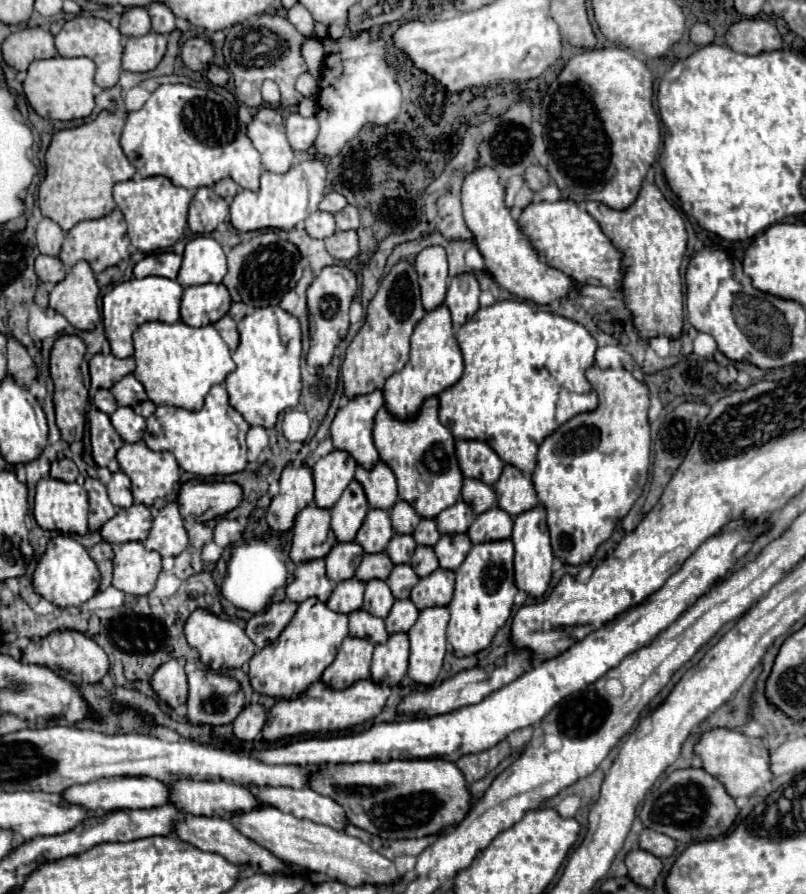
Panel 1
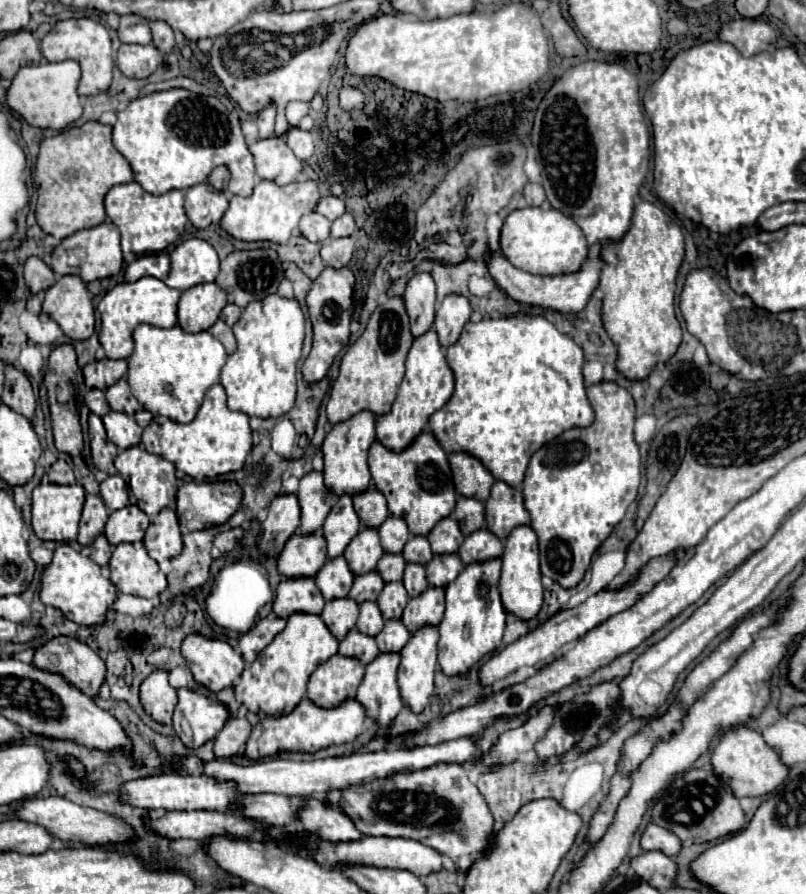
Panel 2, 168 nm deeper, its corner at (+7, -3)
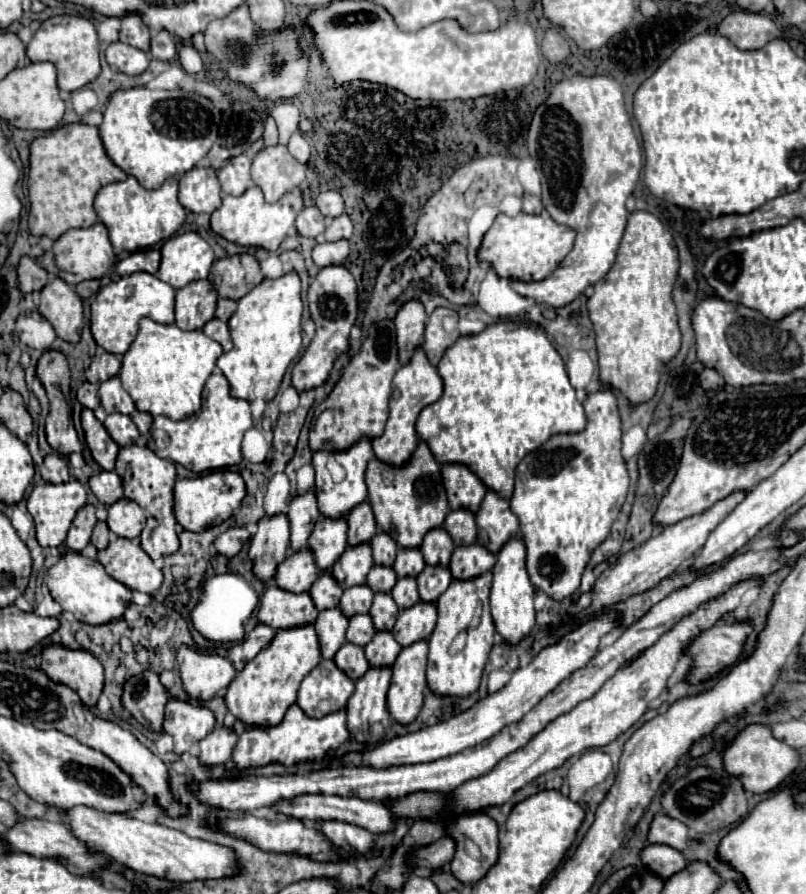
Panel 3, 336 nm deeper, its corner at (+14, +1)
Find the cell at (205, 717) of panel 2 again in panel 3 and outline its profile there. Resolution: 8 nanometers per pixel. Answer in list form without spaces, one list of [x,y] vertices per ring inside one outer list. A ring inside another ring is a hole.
[[[171,697],[165,705],[163,731],[175,741],[175,753],[189,751],[215,727],[215,715],[205,705],[179,701]]]

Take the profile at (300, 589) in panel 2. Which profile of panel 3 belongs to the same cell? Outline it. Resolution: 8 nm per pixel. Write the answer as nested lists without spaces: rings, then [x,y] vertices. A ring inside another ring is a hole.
[[[269,585],[261,597],[257,617],[261,623],[271,625],[273,629],[297,627],[313,623],[313,619],[317,619],[317,607],[307,591],[291,593],[277,585]]]

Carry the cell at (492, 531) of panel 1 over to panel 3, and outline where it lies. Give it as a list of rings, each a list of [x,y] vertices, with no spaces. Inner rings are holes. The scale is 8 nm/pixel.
[[[479,543],[455,547],[451,555],[449,569],[453,579],[471,579],[473,575],[481,575],[495,565],[495,555]]]

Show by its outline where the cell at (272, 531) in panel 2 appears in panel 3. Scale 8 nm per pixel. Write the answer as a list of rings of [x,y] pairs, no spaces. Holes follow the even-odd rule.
[[[279,513],[273,517],[261,517],[257,525],[259,531],[251,537],[249,557],[255,575],[267,583],[275,575],[277,565],[287,557],[289,519],[285,513]]]

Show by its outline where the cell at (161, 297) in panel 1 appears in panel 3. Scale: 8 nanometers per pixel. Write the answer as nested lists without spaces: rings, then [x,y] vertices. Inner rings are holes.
[[[133,273],[121,277],[119,281],[111,281],[95,295],[95,301],[91,303],[91,333],[97,345],[113,355],[123,355],[137,335],[137,325],[141,317],[151,317],[157,323],[175,321],[173,299],[175,289],[151,273]]]

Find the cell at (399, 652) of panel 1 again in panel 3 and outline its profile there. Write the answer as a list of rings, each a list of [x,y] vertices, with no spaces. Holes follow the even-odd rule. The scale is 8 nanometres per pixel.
[[[369,667],[369,671],[357,679],[355,693],[347,703],[347,727],[355,741],[375,745],[385,737],[385,731],[391,727],[393,719],[387,709],[387,689],[391,683],[391,667]]]

